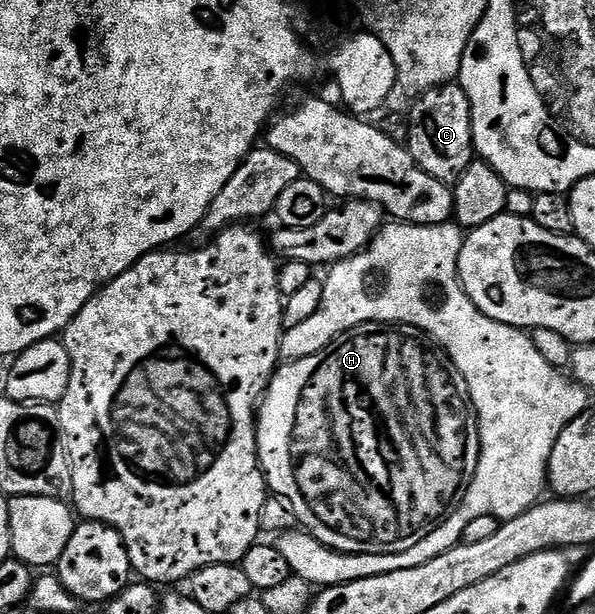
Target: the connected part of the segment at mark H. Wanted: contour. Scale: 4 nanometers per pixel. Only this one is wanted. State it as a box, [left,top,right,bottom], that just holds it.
[257,321,479,553]

